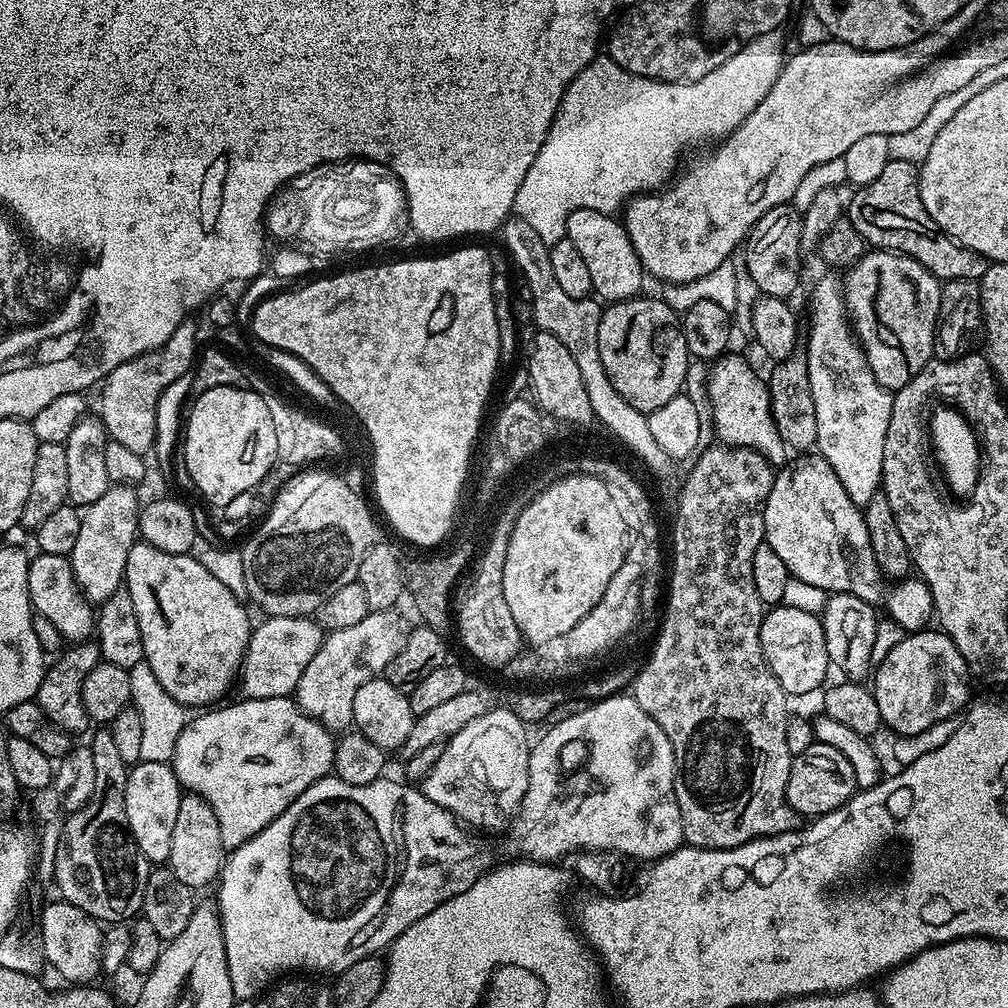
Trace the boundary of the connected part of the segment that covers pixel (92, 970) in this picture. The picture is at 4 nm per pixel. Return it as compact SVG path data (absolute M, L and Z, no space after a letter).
M56 898L40 912L40 940L43 959L47 967L52 967L69 985L84 986L95 976L101 975L100 959L102 958L102 938L104 928L101 921L90 914L78 910L78 906L68 904L63 898Z

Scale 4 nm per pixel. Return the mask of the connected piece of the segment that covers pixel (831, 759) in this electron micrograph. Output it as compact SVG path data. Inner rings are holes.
M814 742L806 746L802 754L792 757L790 778L786 782L786 798L789 808L796 811L797 817L824 816L842 806L857 791L854 766L850 766L842 750L838 750L831 742Z

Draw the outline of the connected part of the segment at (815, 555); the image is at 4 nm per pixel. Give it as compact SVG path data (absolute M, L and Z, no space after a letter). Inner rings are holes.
M800 454L795 458L796 464L789 463L773 475L772 489L764 507L765 541L777 552L778 558L786 562L789 573L795 579L810 582L810 586L818 586L829 594L849 592L854 598L865 600L873 606L884 603L884 608L888 611L885 613L904 628L905 633L927 629L932 602L928 585L919 578L905 578L889 583L880 573L878 562L874 562L874 549L870 546L870 534L866 530L861 505L850 502L850 494L846 494L842 482L838 482L838 474L830 470L830 462L826 462L826 458L819 454Z

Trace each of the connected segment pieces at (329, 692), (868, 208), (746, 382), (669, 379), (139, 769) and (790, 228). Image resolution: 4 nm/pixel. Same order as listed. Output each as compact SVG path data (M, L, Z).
M391 610L387 612L369 612L362 622L354 626L346 626L346 630L334 630L327 633L314 658L310 658L310 666L302 670L302 678L298 678L298 686L294 699L304 713L314 718L322 727L333 734L343 734L353 727L354 694L358 694L358 686L377 679L387 669L388 663L402 650L406 635L406 624L399 621Z
M890 158L886 162L886 167L882 170L882 174L878 174L878 178L874 178L874 182L859 185L853 192L856 193L853 194L852 201L849 199L846 204L846 217L862 239L871 245L873 249L898 252L901 256L908 256L910 259L918 261L930 275L935 276L941 282L957 280L958 278L966 278L967 280L978 282L986 274L990 263L988 259L949 238L936 225L934 218L930 218L930 214L926 214L926 206L922 206L920 170L917 165Z
M725 354L719 357L711 365L712 373L708 376L708 404L712 407L715 439L721 444L754 450L766 457L768 463L773 466L783 465L789 459L787 456L790 456L790 452L775 426L767 383L742 357L732 355Z
M663 298L644 299L618 300L601 311L598 354L602 354L602 366L606 366L614 390L618 390L634 410L647 414L681 395L683 388L680 387L688 376L690 357L681 317Z
M140 760L131 765L124 795L126 822L138 850L142 850L142 854L153 865L163 865L168 859L170 838L174 834L174 821L181 795L182 789L171 763Z
M791 203L779 204L766 214L762 214L762 218L749 232L742 249L750 275L758 284L760 294L787 298L794 290L797 284L798 269L802 264L800 235L803 222L801 217L802 213Z

